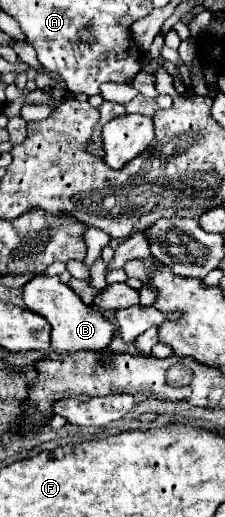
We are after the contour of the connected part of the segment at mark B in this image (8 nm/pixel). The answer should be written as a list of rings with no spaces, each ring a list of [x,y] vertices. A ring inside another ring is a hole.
[[[36,275],[30,283],[24,285],[24,303],[30,311],[42,315],[50,327],[52,327],[52,351],[66,355],[76,351],[94,351],[94,353],[106,353],[110,351],[108,345],[114,337],[114,323],[108,321],[96,307],[84,305],[80,297],[64,283],[60,283],[58,277],[44,277]]]

